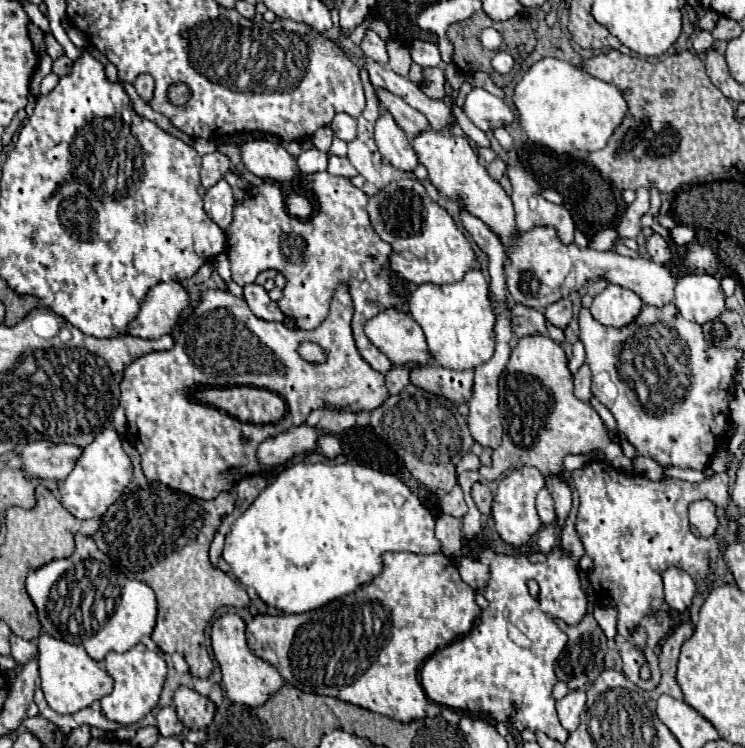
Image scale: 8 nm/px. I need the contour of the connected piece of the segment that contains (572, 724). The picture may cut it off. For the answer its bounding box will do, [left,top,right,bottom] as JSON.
[557,690,585,732]

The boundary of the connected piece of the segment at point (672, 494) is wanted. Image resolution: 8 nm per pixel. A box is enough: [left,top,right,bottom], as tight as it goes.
[571,462,729,690]

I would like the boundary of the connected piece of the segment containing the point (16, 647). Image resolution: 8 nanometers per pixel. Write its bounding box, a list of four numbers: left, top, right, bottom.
[9,634,37,666]

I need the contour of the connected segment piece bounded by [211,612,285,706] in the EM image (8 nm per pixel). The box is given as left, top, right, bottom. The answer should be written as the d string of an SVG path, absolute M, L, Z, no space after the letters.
M227 612L227 614L223 614L221 618L217 618L213 622L213 628L211 628L211 646L213 646L215 660L221 666L223 686L225 686L227 698L231 702L245 704L245 706L261 706L261 704L267 702L267 698L273 692L277 692L285 684L281 674L271 664L267 664L265 660L257 658L249 650L249 646L245 642L245 622L237 614Z

